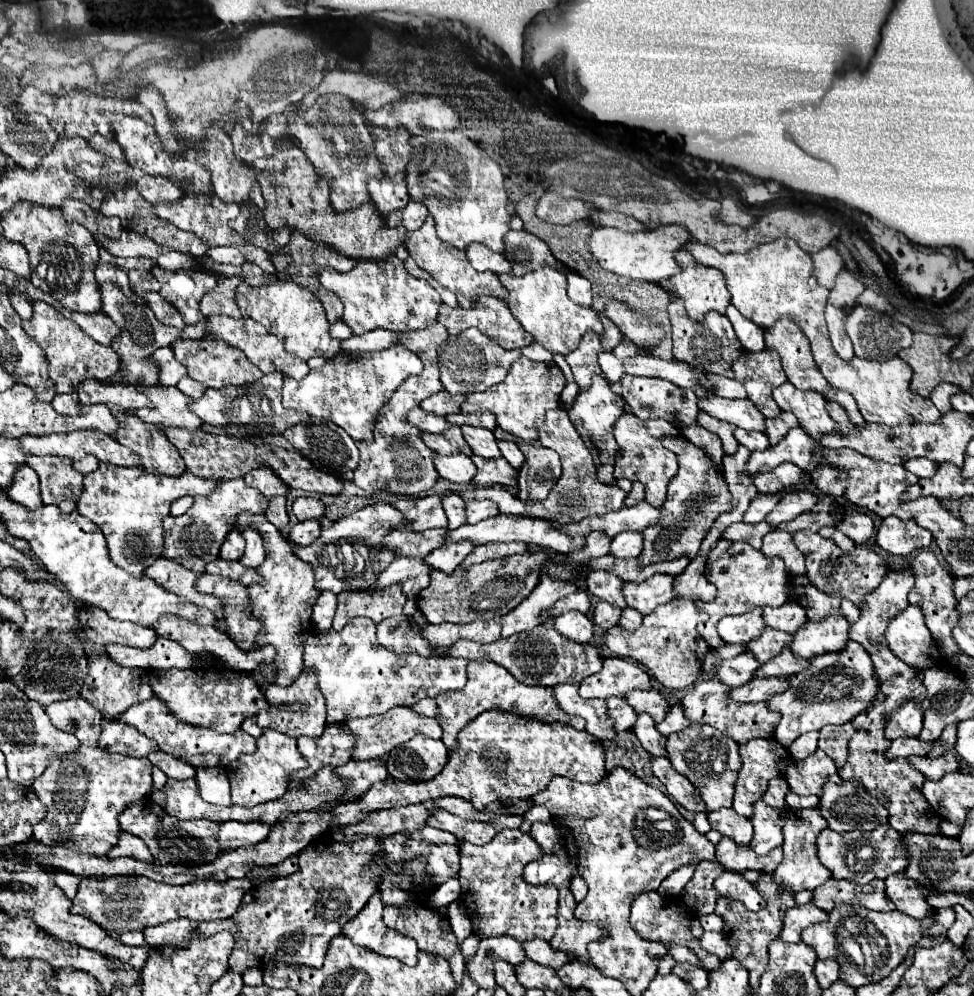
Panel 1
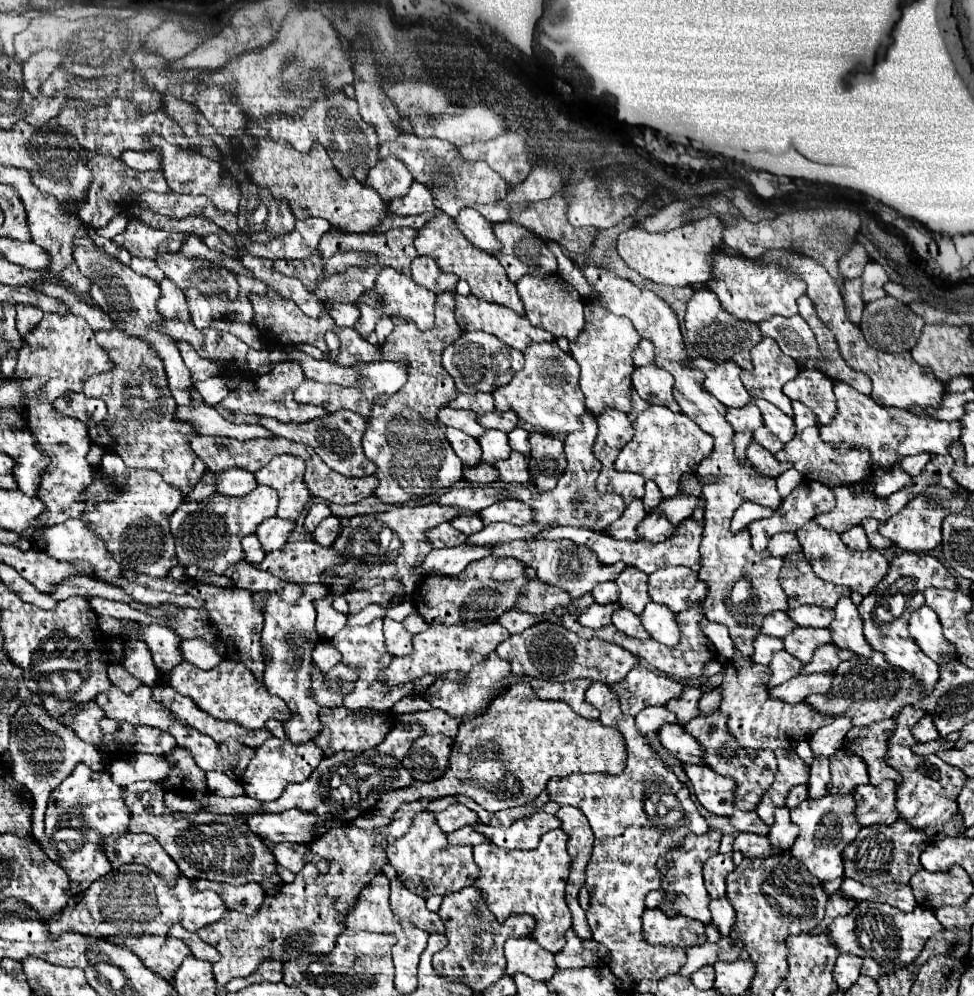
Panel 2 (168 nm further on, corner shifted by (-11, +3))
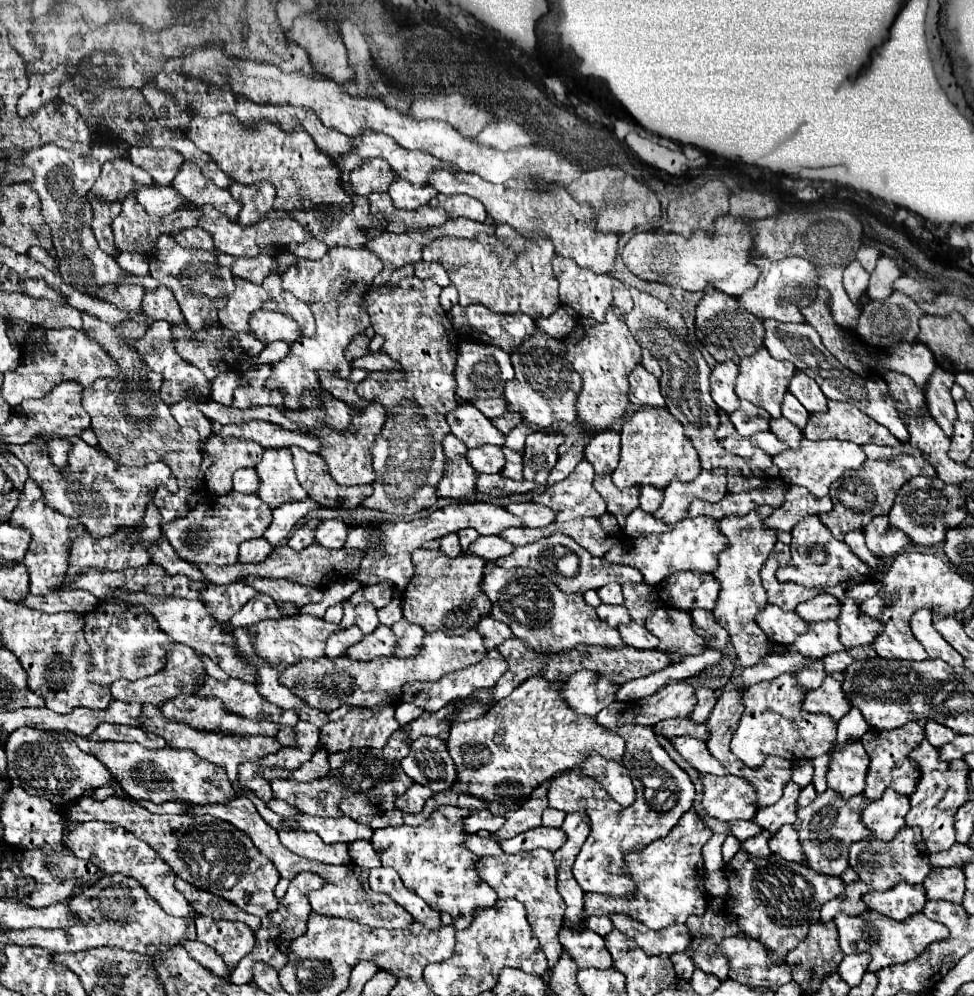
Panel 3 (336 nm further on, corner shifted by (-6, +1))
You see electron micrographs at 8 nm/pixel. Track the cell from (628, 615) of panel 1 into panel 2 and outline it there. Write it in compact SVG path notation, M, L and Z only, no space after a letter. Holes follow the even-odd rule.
M648 603L640 615L640 621L644 629L650 633L650 637L656 639L658 643L674 647L680 641L680 631L674 619L674 611L670 611L668 607L662 607L658 603Z

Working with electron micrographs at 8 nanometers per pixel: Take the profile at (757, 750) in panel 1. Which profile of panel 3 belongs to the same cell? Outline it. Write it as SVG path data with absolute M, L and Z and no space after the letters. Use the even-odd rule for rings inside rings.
M793 781L785 785L783 797L769 807L761 807L755 815L755 823L771 833L777 833L779 827L783 825L793 825L797 821L797 797L799 797L801 787Z

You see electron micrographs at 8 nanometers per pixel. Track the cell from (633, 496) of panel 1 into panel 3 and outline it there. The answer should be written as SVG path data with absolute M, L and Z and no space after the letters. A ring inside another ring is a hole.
M651 485L641 487L641 509L647 513L655 513L655 509L659 509L659 505L663 503L663 491L655 489Z

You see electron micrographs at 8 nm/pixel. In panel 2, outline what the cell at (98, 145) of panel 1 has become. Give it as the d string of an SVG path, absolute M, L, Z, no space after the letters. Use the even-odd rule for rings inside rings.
M124 151L122 161L136 171L160 169L160 159L156 151Z

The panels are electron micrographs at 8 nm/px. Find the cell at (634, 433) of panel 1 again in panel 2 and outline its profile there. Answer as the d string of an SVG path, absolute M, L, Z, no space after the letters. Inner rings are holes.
M648 407L636 417L634 437L620 451L614 467L616 471L632 471L644 479L652 479L658 483L664 497L672 497L678 493L680 477L712 451L713 443L713 438L700 431L700 427L696 427L684 413L674 413L666 407Z

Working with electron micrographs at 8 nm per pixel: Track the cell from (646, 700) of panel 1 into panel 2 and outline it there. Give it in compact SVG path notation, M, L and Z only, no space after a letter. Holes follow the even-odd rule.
M686 685L684 695L680 695L680 699L670 699L664 707L676 715L680 725L684 725L690 719L698 717L698 699L700 697L702 697L702 691L698 687Z

